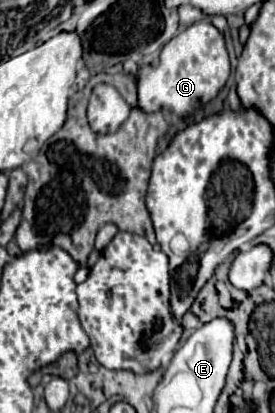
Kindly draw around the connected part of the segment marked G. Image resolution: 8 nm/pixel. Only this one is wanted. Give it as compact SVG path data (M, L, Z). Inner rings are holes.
M199 21L173 37L161 51L161 61L157 67L141 65L137 73L139 83L139 103L145 111L169 109L175 115L189 115L199 105L211 101L219 89L225 85L231 73L229 55L225 49L223 33L209 21Z

